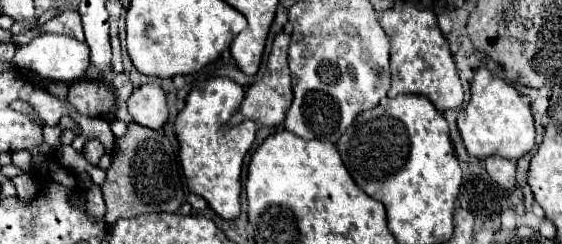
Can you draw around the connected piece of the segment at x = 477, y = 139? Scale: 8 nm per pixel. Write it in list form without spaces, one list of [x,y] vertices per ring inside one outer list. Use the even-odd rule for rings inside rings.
[[[485,67],[475,71],[471,81],[471,101],[463,111],[463,121],[457,125],[469,157],[487,159],[491,155],[503,159],[521,159],[535,145],[535,125],[529,103],[505,83],[501,77],[491,75]]]

